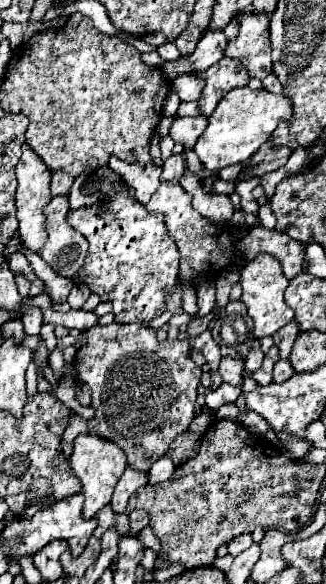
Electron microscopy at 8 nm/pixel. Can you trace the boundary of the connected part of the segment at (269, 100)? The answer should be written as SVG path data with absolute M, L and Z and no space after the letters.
M249 87L229 91L219 105L215 107L213 115L209 117L209 125L203 135L197 139L193 151L199 155L201 163L209 171L221 171L227 165L247 163L249 157L271 139L271 133L277 129L279 121L291 119L291 101L285 95L275 95L265 89L251 91Z

